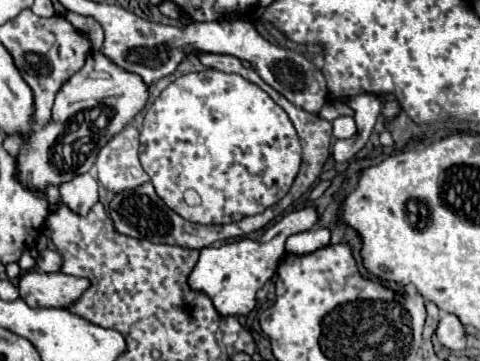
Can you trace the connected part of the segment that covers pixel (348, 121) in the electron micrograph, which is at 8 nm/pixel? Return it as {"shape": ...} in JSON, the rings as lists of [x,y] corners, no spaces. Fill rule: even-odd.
{"shape":[[[340,116],[332,122],[333,136],[340,138],[352,138],[356,134],[356,122],[352,116]]]}

